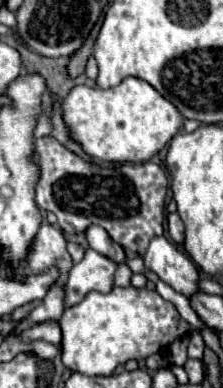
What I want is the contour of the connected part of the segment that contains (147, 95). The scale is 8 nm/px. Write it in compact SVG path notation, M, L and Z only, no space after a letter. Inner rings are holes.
M133 76L109 90L75 86L63 102L63 118L71 128L73 140L79 142L89 156L121 164L147 162L183 130L185 122L181 112L177 112L165 96L161 96L149 82Z

